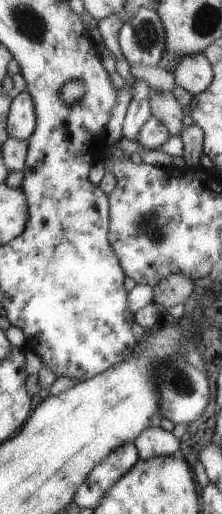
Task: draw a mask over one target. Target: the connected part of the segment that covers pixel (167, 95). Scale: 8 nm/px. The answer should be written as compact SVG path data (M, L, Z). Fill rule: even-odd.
M150 87L152 116L156 116L170 130L171 136L180 135L183 125L183 107L171 92L159 92Z

